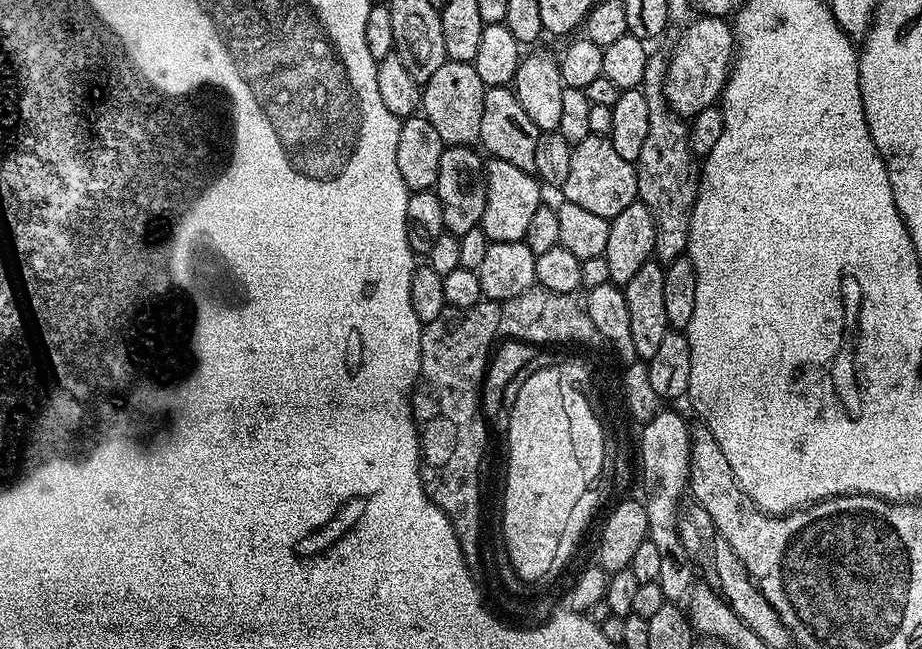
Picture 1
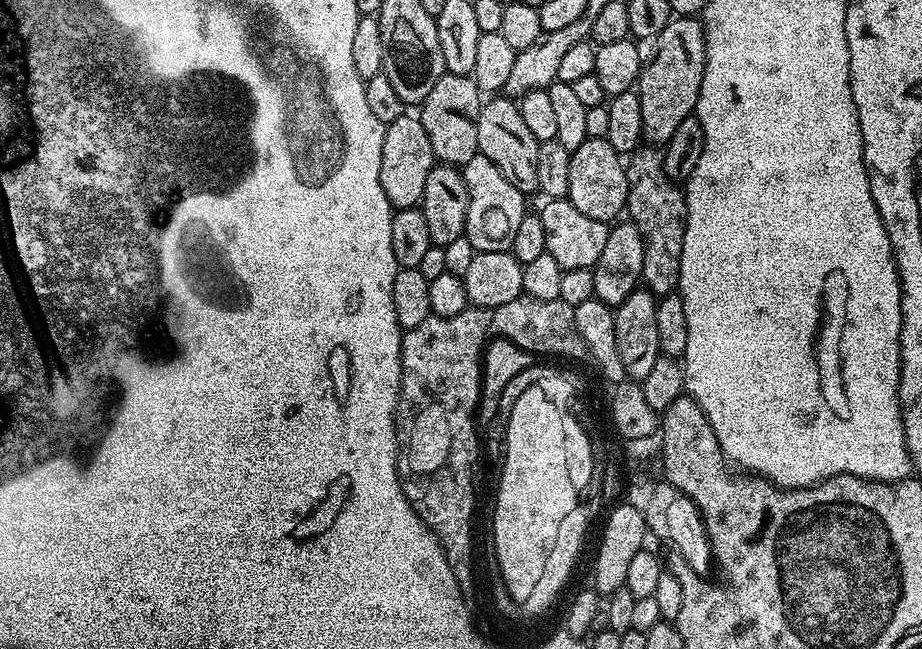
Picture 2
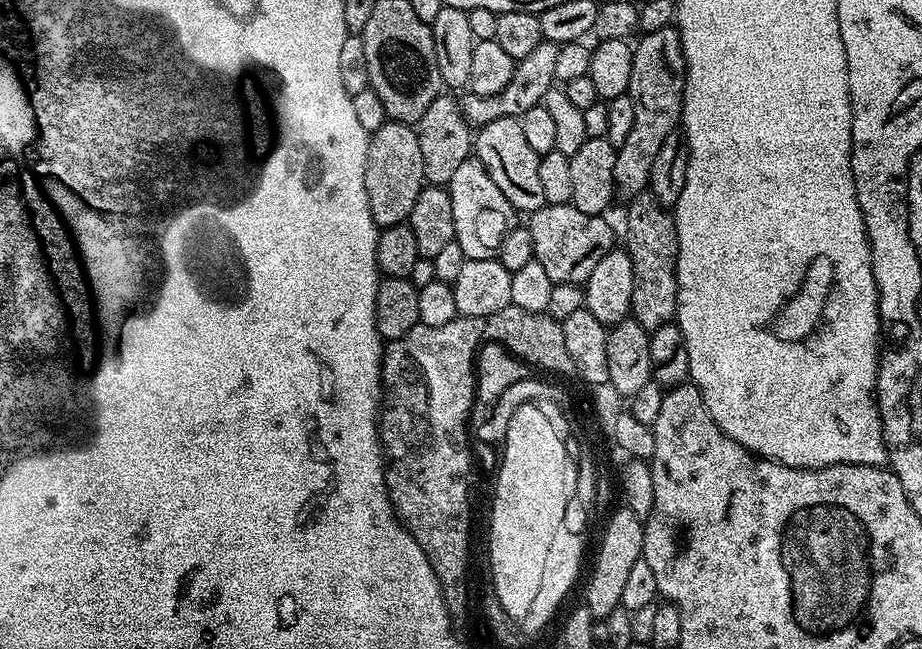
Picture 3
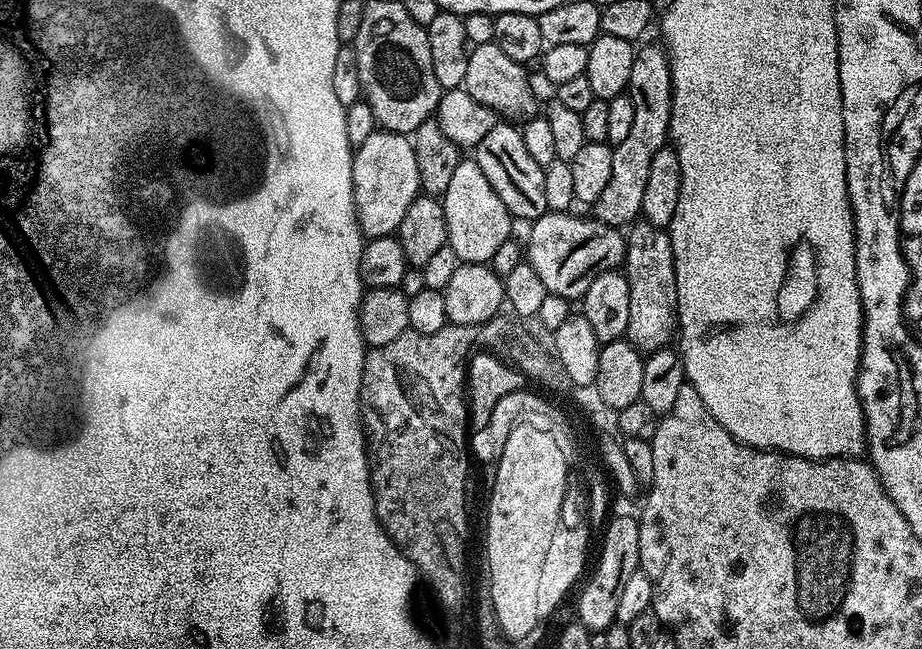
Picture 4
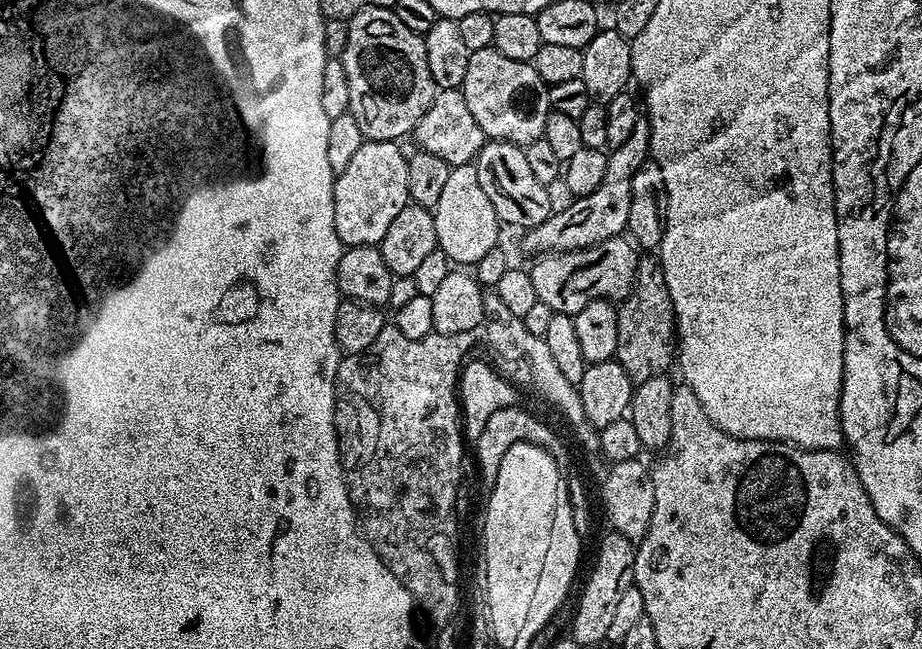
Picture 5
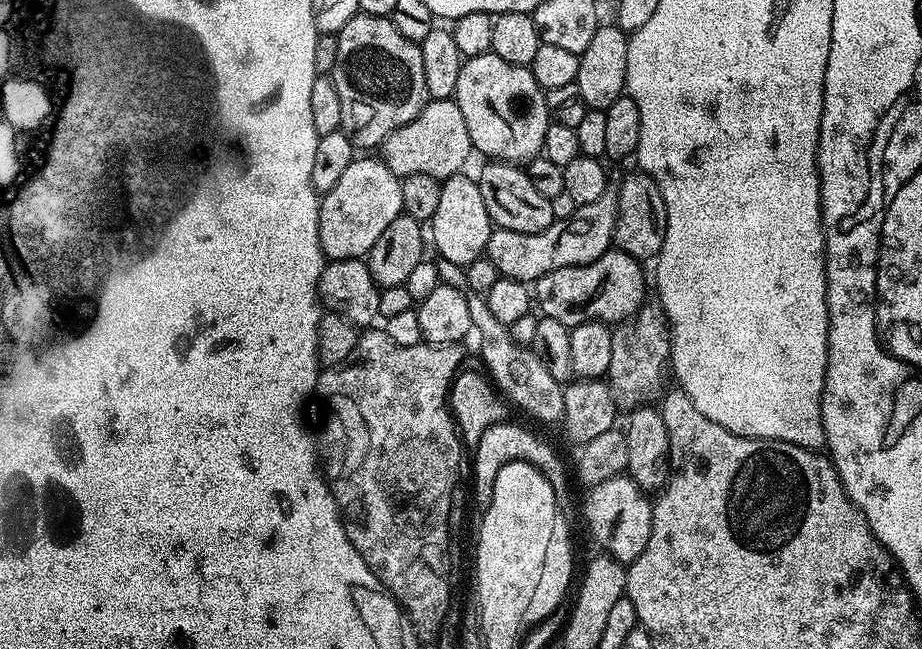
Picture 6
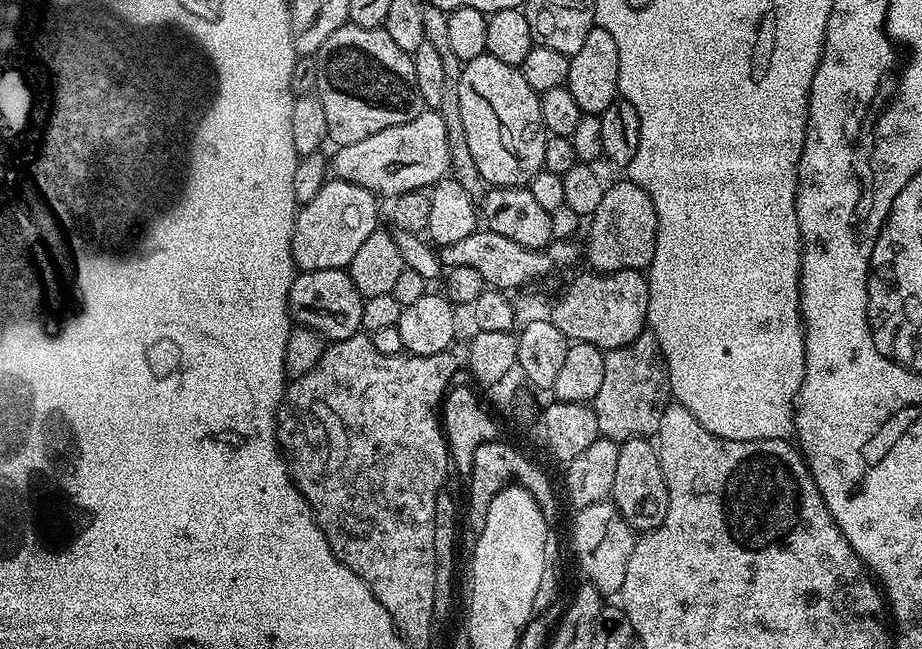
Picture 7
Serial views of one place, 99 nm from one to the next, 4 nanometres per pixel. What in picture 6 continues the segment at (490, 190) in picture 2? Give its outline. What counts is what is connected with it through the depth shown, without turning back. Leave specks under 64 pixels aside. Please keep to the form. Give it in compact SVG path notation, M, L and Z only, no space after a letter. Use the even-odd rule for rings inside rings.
M457 174L441 183L442 194L438 198L438 210L434 210L430 221L430 244L437 248L438 256L450 262L467 266L481 259L488 247L488 239L493 230L492 219L482 202L482 190L475 179L467 174Z

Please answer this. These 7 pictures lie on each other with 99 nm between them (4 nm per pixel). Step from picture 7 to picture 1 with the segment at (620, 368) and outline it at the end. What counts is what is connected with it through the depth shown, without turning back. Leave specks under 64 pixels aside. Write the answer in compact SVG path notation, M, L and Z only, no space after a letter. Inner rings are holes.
M649 55L642 91L650 106L650 130L634 162L638 178L636 194L639 203L646 205L649 214L652 215L652 225L656 227L654 256L664 266L685 255L698 183L697 169L692 169L694 156L689 151L689 125L671 112L664 97L664 75L667 69L668 61L663 55Z

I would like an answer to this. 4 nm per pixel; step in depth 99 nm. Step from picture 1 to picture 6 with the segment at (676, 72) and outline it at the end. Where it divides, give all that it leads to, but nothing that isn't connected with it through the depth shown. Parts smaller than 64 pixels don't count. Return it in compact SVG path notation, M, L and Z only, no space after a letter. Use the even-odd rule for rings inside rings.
M606 191L602 194L602 198L598 198L598 202L577 205L575 215L568 219L553 221L551 226L538 234L521 234L518 231L493 227L488 239L486 259L500 271L501 276L527 284L535 283L538 278L553 273L554 270L565 269L566 266L588 265L611 249L613 226L617 214L616 200L617 193L615 191Z

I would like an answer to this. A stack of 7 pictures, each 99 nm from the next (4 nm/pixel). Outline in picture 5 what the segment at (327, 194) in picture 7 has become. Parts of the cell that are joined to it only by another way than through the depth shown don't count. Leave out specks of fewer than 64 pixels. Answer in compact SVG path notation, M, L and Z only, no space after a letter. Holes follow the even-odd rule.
M365 140L346 170L335 177L334 230L338 230L341 244L349 248L379 245L390 230L390 222L410 203L406 186L408 156L400 146L395 140Z

